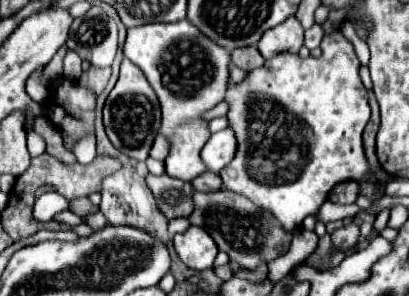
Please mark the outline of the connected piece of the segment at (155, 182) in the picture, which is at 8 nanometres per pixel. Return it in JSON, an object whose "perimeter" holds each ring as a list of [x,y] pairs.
{"perimeter":[[[148,174],[146,176],[146,184],[152,190],[158,208],[162,210],[162,214],[172,220],[172,218],[188,218],[194,210],[194,202],[192,202],[192,194],[194,188],[190,182],[182,182],[178,178],[172,178],[168,174],[162,176],[154,176]]]}

